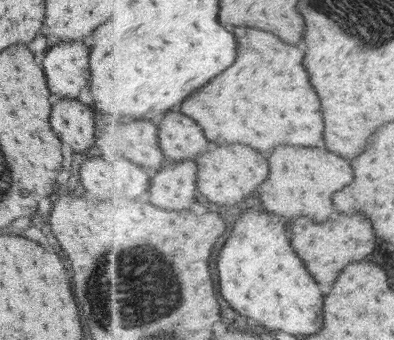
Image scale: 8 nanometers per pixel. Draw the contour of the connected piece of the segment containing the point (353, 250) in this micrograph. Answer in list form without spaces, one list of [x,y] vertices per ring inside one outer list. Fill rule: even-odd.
[[[340,215],[334,221],[330,219],[330,225],[328,222],[322,223],[322,227],[318,227],[318,223],[310,223],[312,219],[308,219],[306,216],[300,219],[302,221],[296,223],[298,227],[293,229],[294,237],[292,239],[296,242],[296,248],[301,254],[301,258],[306,259],[310,271],[316,277],[320,277],[318,283],[334,285],[338,281],[340,273],[345,271],[352,261],[366,259],[368,253],[372,255],[378,247],[372,219],[366,215]],[[344,239],[348,239],[348,241],[344,243]]]

